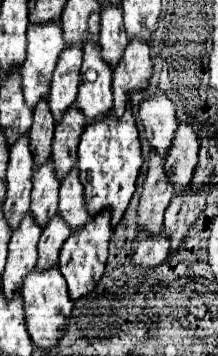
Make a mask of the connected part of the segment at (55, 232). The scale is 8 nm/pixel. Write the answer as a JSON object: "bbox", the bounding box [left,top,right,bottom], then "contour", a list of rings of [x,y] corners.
{"bbox":[37,216,71,270],"contour":[[[55,216],[55,220],[51,220],[51,224],[47,224],[47,228],[43,230],[41,240],[39,240],[39,260],[37,260],[39,270],[49,270],[57,264],[61,246],[69,236],[71,236],[71,228],[67,228],[67,224],[63,224],[61,216]]]}

